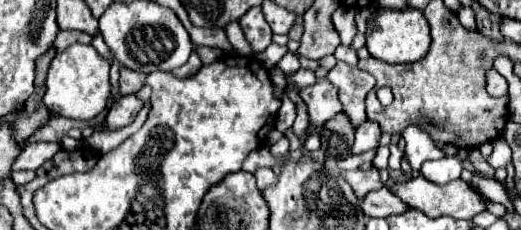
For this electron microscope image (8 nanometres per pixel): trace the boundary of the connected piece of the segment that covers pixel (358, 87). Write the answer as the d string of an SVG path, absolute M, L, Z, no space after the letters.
M336 63L336 67L328 73L328 81L338 89L338 99L346 117L350 117L352 125L358 127L366 121L364 97L374 87L374 77L358 67L348 67L346 63Z

